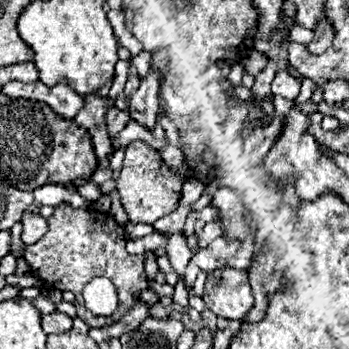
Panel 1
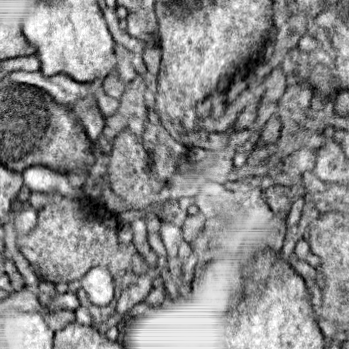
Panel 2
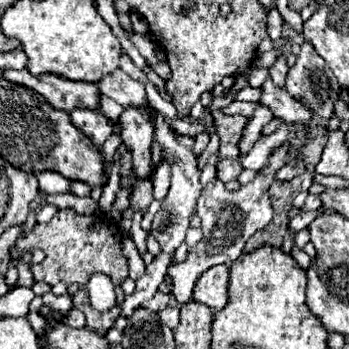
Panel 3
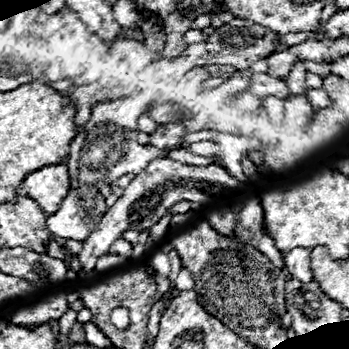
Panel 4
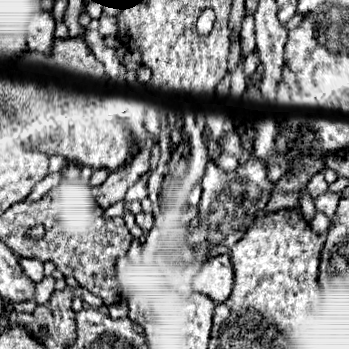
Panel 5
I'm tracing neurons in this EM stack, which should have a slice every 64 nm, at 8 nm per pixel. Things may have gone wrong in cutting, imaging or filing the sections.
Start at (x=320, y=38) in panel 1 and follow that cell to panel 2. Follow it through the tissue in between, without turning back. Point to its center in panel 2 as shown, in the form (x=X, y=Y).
(x=320, y=68)

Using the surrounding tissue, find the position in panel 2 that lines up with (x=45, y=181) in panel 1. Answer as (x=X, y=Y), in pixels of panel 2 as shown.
(x=34, y=160)

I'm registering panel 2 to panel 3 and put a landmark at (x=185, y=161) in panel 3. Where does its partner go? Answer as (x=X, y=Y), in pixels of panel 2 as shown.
(x=180, y=164)

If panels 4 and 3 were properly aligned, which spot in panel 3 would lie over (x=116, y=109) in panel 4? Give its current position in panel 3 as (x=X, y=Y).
(x=256, y=201)

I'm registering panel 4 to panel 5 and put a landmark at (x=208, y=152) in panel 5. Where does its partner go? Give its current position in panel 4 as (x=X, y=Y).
(x=157, y=158)

